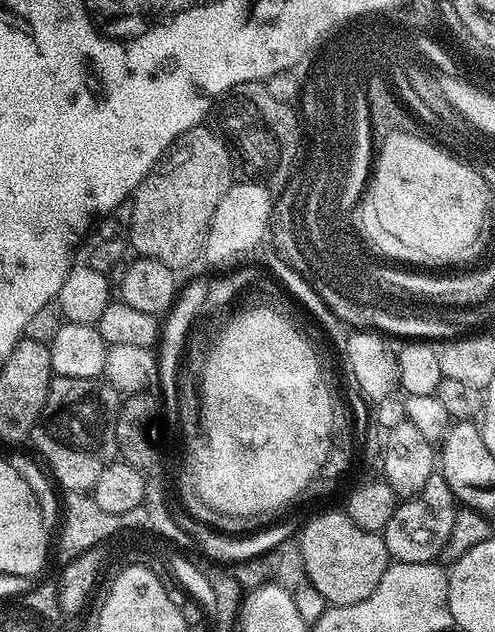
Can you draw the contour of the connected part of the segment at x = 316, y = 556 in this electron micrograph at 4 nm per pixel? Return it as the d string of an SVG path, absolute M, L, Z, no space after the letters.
M344 510L320 512L313 520L306 521L298 537L298 545L307 583L332 606L370 598L370 594L374 594L374 586L382 582L382 574L386 574L390 563L383 535L362 530L362 526L350 519Z

